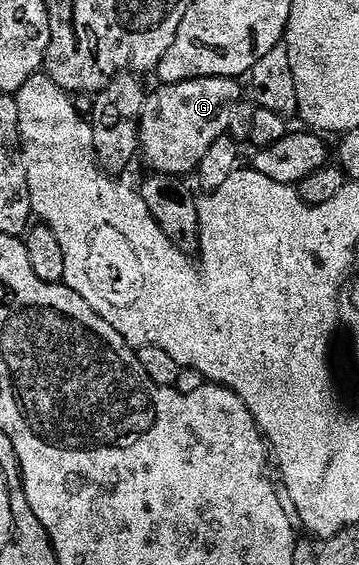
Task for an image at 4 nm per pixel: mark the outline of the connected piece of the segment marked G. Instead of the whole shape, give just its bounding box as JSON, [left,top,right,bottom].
[139,79,245,177]

